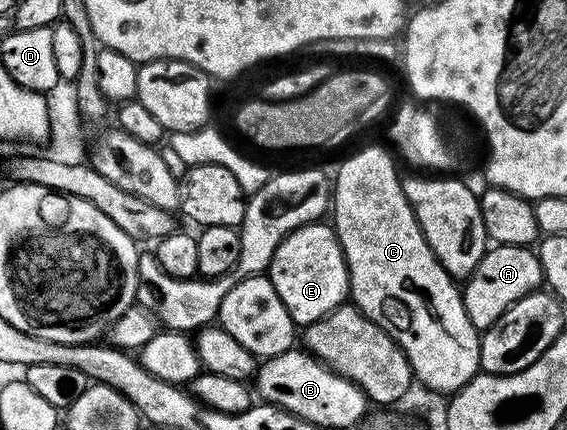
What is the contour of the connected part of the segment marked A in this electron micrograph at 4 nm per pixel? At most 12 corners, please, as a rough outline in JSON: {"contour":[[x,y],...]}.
{"contour":[[523,245],[489,248],[463,286],[485,331],[545,280]]}

